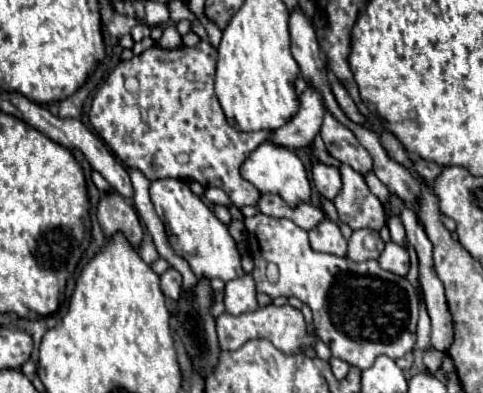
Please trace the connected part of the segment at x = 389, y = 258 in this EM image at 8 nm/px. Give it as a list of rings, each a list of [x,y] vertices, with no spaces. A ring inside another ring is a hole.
[[[388,241],[386,243],[386,249],[378,257],[378,263],[382,265],[382,269],[386,269],[390,273],[406,275],[408,273],[408,267],[410,267],[410,257],[408,257],[408,251],[404,247]]]

